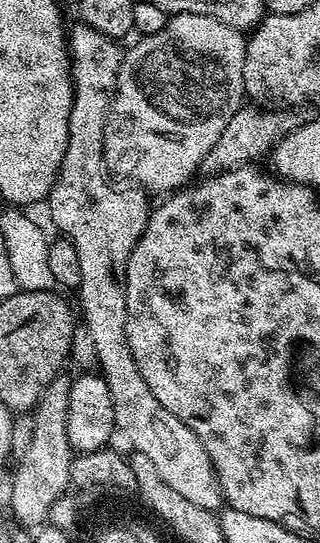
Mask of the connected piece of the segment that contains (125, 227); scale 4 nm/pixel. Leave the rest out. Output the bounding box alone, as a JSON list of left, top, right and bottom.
[45,22,225,512]

